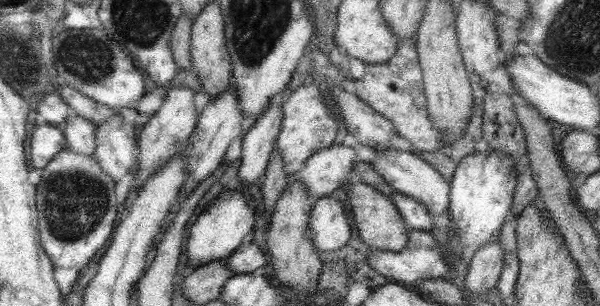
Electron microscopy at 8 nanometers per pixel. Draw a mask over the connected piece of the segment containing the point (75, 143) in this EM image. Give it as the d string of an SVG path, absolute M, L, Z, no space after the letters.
M67 109L65 121L60 128L63 132L64 149L69 149L76 155L92 157L93 149L95 149L95 138L93 138L95 126L91 121L77 117Z

